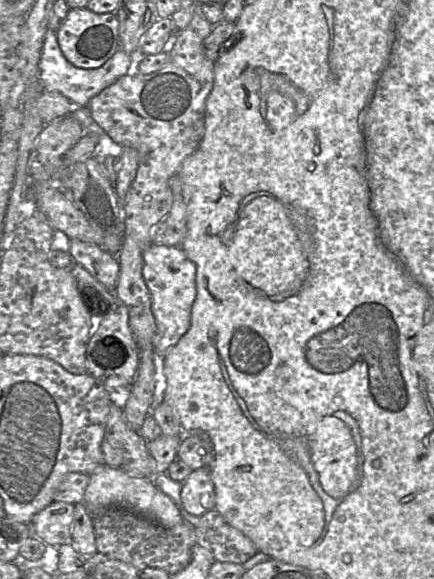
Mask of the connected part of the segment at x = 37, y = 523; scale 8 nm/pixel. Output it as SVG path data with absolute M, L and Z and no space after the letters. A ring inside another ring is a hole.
M53 502L38 512L30 522L32 534L46 545L60 546L71 542L74 505Z

